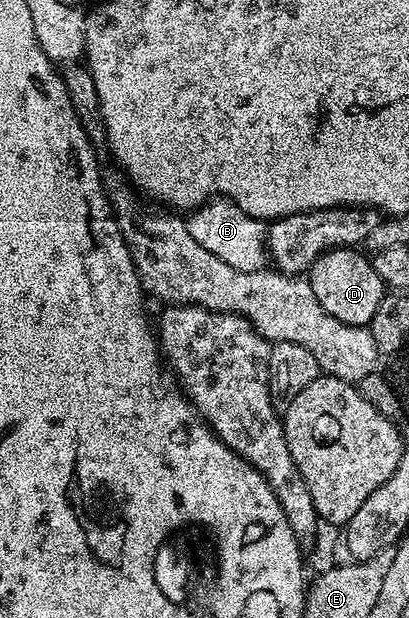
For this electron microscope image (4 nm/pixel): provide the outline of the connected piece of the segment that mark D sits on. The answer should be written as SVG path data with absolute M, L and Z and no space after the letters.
M334 247L326 251L313 261L305 278L311 284L317 301L321 301L321 309L325 309L329 317L345 321L345 325L366 327L371 324L385 294L385 284L381 277L377 277L377 269L373 269L371 259L354 247Z

